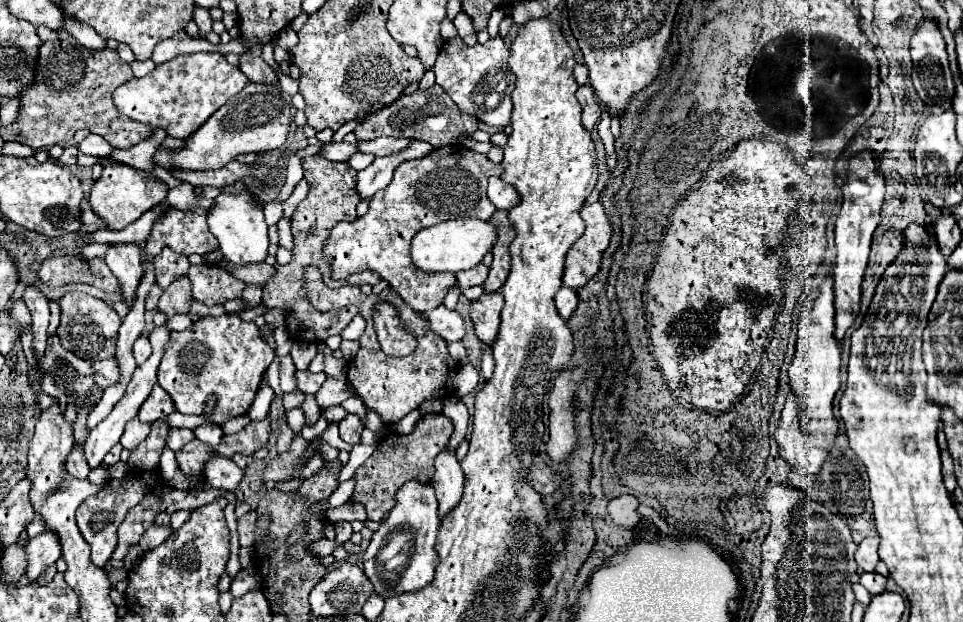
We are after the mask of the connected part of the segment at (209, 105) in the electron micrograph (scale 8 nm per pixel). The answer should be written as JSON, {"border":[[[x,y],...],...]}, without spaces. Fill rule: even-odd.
{"border":[[[198,52],[176,56],[170,62],[158,64],[150,74],[120,84],[112,98],[124,116],[148,124],[152,130],[164,128],[168,136],[182,140],[204,124],[230,96],[238,94],[246,82],[244,72],[228,64],[220,52]]]}

